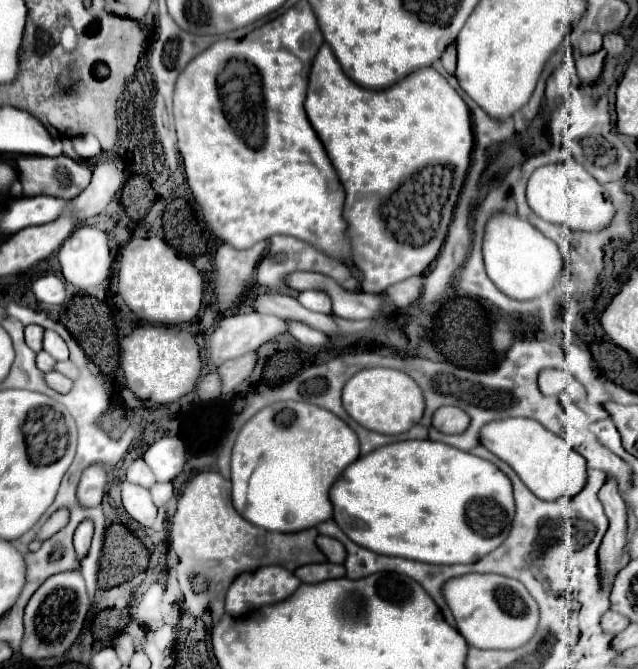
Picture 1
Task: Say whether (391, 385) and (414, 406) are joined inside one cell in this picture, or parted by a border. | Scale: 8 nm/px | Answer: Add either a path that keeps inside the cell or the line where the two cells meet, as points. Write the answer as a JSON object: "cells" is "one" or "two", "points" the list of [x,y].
{"cells":"one","points":[[406,399]]}

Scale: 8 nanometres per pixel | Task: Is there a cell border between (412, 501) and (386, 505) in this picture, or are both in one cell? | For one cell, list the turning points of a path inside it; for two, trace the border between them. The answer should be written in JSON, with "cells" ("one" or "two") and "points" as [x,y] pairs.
{"cells":"one","points":[[399,506]]}

